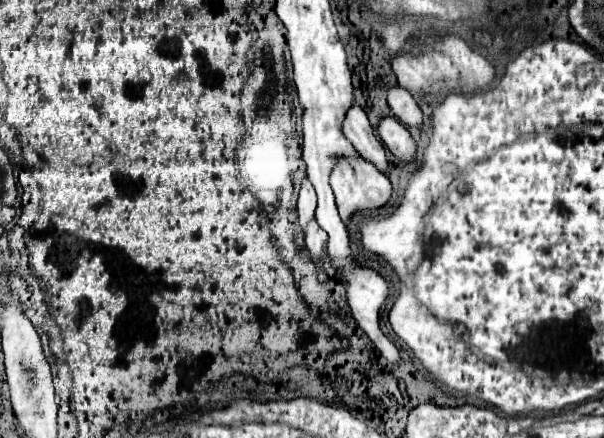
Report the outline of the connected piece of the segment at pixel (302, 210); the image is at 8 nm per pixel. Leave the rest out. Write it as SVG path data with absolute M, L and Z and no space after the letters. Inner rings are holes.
M304 180L302 188L300 188L300 198L298 198L298 214L300 214L300 228L306 234L310 220L314 220L314 210L316 210L316 192L314 186Z

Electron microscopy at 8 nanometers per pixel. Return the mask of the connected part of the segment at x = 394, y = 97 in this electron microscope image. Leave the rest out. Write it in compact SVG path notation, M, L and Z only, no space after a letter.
M394 84L394 86L386 88L386 92L388 92L388 106L390 106L392 114L402 124L406 124L406 126L422 126L424 116L422 116L416 100L412 98L412 94L408 90Z

